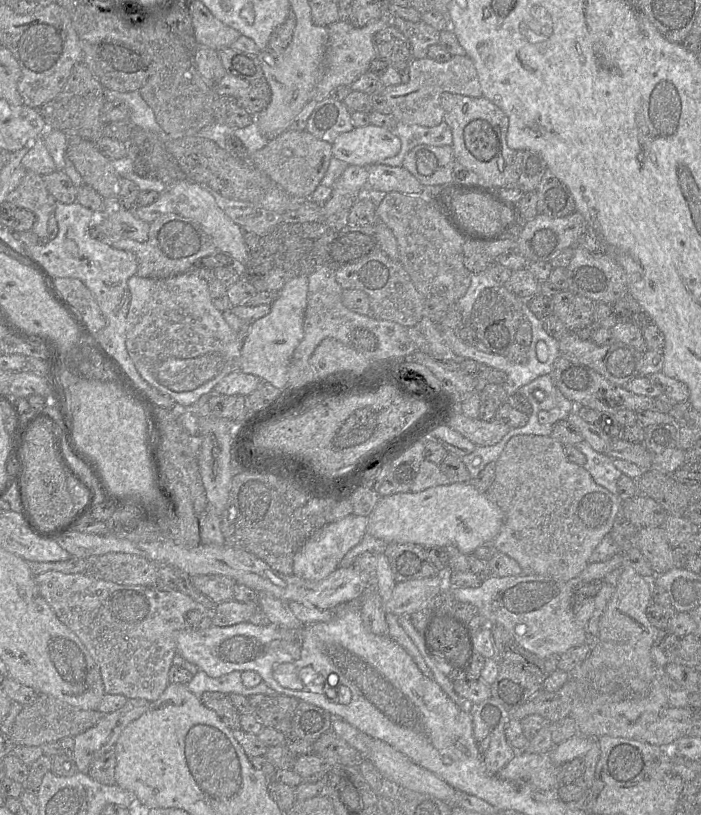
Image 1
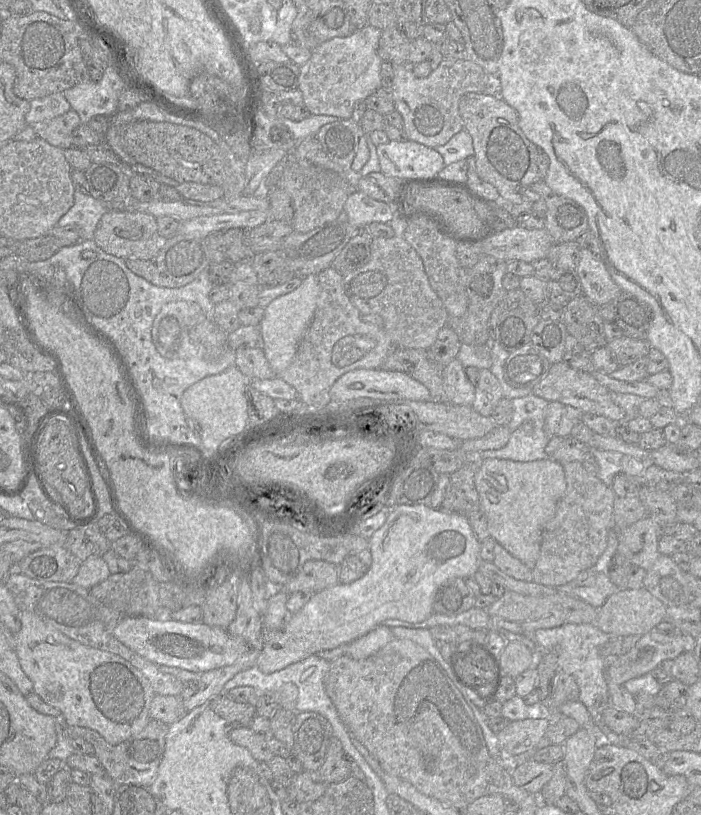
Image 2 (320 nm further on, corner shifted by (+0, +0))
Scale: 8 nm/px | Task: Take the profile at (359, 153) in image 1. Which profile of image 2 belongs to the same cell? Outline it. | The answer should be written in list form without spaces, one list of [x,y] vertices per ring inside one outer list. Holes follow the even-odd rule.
[[[412,140],[389,141],[376,147],[381,171],[396,179],[402,177],[435,177],[446,166],[434,148]]]

